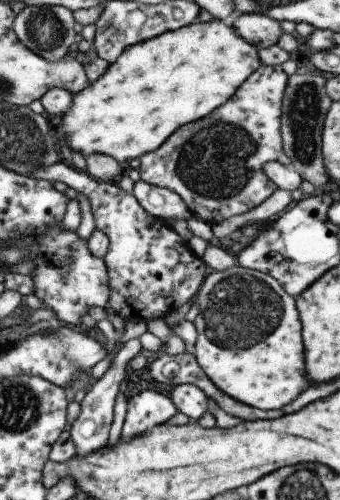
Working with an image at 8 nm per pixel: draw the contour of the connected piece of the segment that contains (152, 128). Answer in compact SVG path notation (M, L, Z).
M217 18L212 22L195 22L186 28L163 34L154 40L129 48L121 57L121 60L112 64L112 68L106 73L105 77L102 77L102 80L96 81L93 85L91 83L89 88L76 95L75 107L72 107L72 111L66 115L66 118L56 120L56 127L60 138L66 137L70 149L81 152L86 158L100 153L117 158L118 161L124 162L127 165L136 165L143 156L161 149L176 134L180 127L184 127L184 125L188 125L192 121L198 121L198 119L216 112L224 106L224 103L237 96L240 89L254 76L254 71L261 67L261 65L260 51L250 41L242 37L238 29L232 26L231 22L218 20Z

